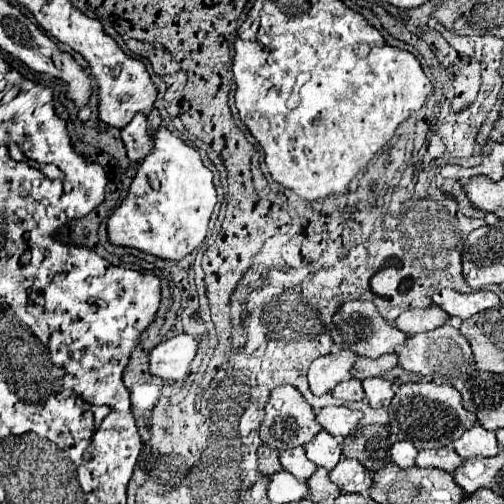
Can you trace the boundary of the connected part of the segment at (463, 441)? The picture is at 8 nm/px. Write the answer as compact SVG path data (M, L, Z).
M474 425L472 429L468 429L458 441L452 443L454 451L462 457L492 457L498 453L498 443L496 443L496 435L492 431L482 429L482 425Z

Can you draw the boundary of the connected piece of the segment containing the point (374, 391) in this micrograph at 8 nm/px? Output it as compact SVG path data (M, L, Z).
M372 377L372 379L364 379L362 381L362 389L366 393L366 401L370 407L388 407L394 391L392 391L392 383L382 379L382 377Z

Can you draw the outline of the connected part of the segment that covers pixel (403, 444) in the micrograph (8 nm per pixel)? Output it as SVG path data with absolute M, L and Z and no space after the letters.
M398 441L392 445L390 449L390 457L392 457L392 463L406 469L406 467L412 467L414 465L414 459L418 455L418 449L410 443L410 441Z

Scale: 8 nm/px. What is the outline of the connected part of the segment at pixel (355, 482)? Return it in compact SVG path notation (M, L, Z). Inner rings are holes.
M342 457L328 475L342 493L366 493L374 483L372 473L360 461L346 457Z

